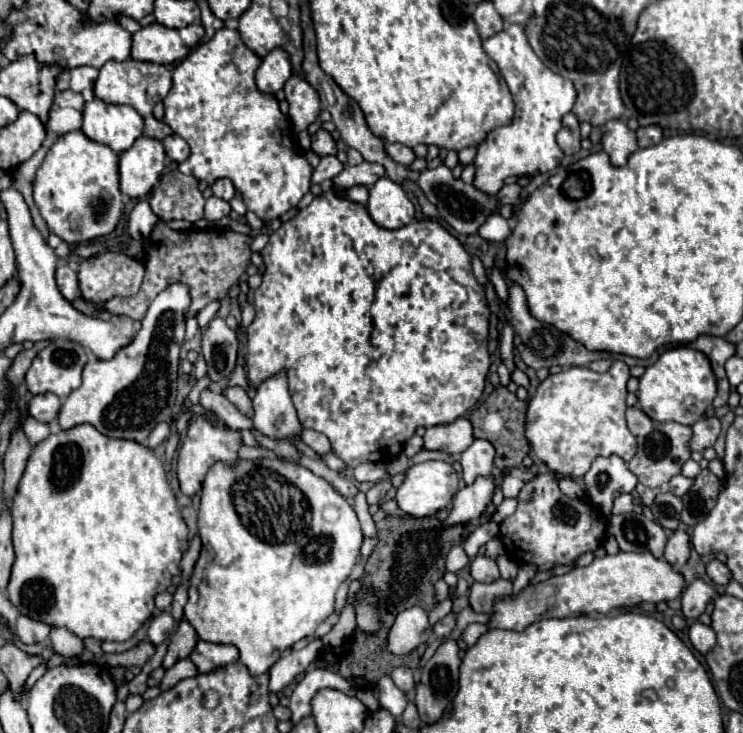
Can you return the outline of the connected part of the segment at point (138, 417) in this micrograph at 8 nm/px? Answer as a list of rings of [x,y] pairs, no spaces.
[[[180,283],[170,285],[166,291],[162,291],[162,293],[152,301],[152,305],[148,307],[146,317],[142,319],[142,327],[138,329],[138,333],[134,335],[134,339],[132,339],[126,347],[120,347],[120,349],[114,353],[112,359],[106,359],[106,361],[102,361],[102,359],[88,361],[86,367],[84,367],[84,371],[82,371],[82,385],[80,385],[76,391],[72,391],[72,393],[66,397],[66,401],[62,403],[62,409],[60,409],[60,415],[58,415],[58,423],[60,423],[60,427],[62,427],[62,429],[70,429],[70,427],[80,425],[80,423],[90,423],[90,425],[94,425],[100,433],[104,433],[104,435],[108,435],[108,437],[116,437],[116,439],[134,439],[134,441],[138,441],[138,443],[144,443],[144,441],[148,439],[148,435],[150,435],[150,431],[154,429],[156,423],[160,423],[160,421],[168,421],[168,419],[172,417],[172,411],[174,411],[174,405],[176,405],[178,353],[180,353],[180,345],[182,345],[182,341],[184,341],[184,321],[186,321],[186,319],[184,319],[184,313],[186,313],[186,309],[188,309],[188,305],[190,305],[188,289],[186,289],[184,285],[180,285]]]

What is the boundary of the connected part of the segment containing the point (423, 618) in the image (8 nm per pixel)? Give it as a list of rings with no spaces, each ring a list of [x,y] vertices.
[[[410,607],[398,613],[388,633],[388,649],[394,655],[406,655],[414,651],[420,643],[426,641],[428,627],[428,613],[422,607]]]

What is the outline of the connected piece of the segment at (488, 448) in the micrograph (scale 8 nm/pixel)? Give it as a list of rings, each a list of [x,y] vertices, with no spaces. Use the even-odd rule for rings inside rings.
[[[474,439],[472,445],[460,455],[462,479],[470,485],[478,475],[488,475],[494,467],[494,447],[486,439]]]

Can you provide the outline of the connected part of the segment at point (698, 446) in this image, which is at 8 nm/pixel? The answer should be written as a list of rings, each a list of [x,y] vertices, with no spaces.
[[[704,417],[692,425],[692,439],[690,451],[704,451],[712,447],[720,435],[720,419],[718,417]]]

